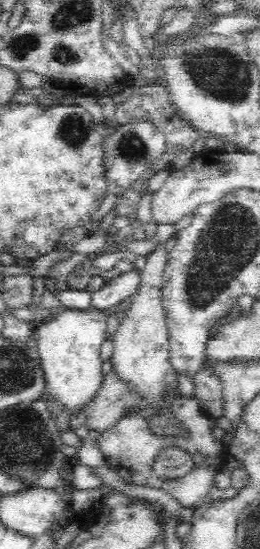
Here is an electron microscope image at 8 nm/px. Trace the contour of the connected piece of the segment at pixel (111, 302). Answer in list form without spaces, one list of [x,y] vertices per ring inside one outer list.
[[[131,269],[121,273],[119,277],[111,279],[109,283],[92,293],[91,309],[108,313],[126,306],[139,289],[139,284],[139,271]]]

